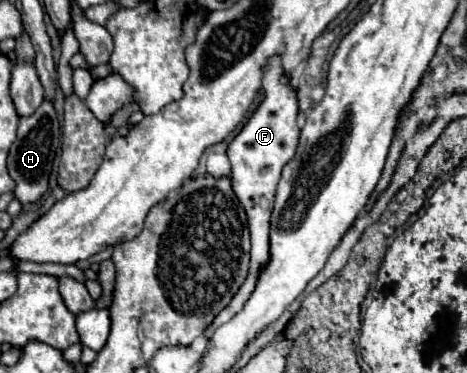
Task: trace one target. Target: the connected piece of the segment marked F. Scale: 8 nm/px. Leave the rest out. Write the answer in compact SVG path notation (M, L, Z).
M278 54L270 56L266 66L264 66L264 76L262 76L262 92L264 100L258 104L254 114L248 118L244 128L240 130L238 136L228 144L228 158L232 164L232 188L240 200L240 204L246 210L248 216L248 228L252 236L252 250L250 250L250 270L246 276L246 282L240 286L238 294L232 298L230 306L226 306L214 322L206 328L206 338L214 334L214 330L228 322L238 310L242 310L244 302L250 298L254 292L254 286L258 282L258 274L270 260L270 214L276 198L276 188L278 188L278 178L282 174L282 168L290 158L296 154L298 138L300 138L300 128L298 128L298 98L296 98L296 88L290 84L290 76L286 70L282 70L282 60Z

